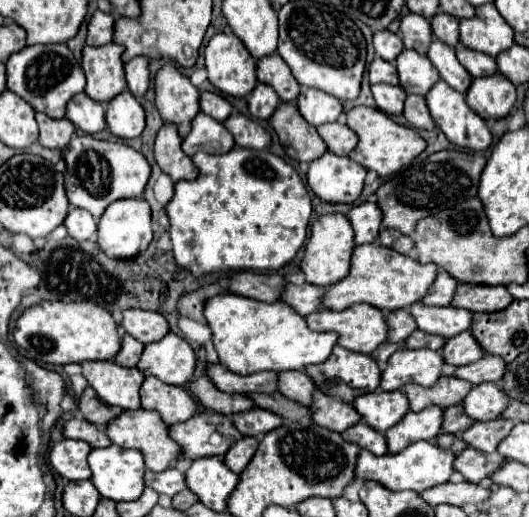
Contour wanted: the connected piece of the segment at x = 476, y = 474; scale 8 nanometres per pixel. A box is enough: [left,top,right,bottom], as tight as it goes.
[454,447,508,483]

